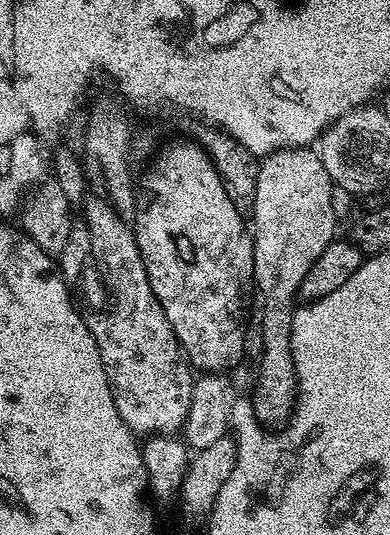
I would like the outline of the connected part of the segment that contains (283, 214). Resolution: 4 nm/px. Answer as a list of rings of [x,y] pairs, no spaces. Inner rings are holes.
[[[312,147],[299,149],[280,149],[269,153],[258,165],[255,183],[255,203],[250,214],[254,223],[250,225],[252,250],[254,251],[255,292],[260,292],[264,300],[264,310],[260,313],[260,337],[264,340],[264,350],[260,353],[260,374],[256,377],[256,386],[252,389],[252,409],[260,421],[280,421],[284,423],[292,416],[296,404],[296,368],[292,355],[294,352],[292,335],[292,315],[294,304],[303,280],[322,251],[325,251],[337,236],[336,205],[332,202],[334,186],[319,152]]]

